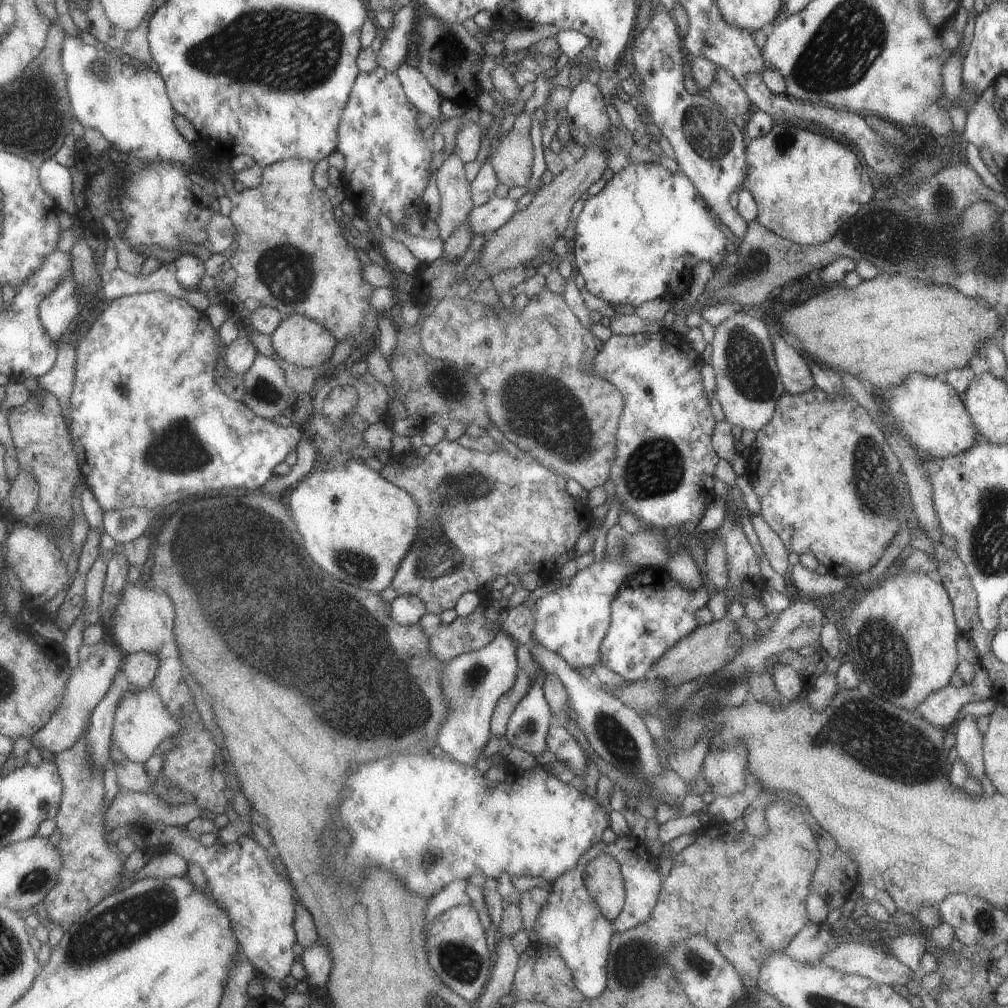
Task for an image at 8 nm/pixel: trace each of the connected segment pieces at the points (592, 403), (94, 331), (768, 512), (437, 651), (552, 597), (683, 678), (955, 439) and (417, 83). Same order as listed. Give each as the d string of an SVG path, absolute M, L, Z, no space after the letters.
M544 287L539 291L539 294L533 295L529 299L527 298L527 300L527 304L523 309L516 311L513 306L511 308L503 308L504 306L500 304L495 308L479 303L474 299L459 298L449 291L445 297L439 300L437 306L427 316L421 326L421 330L418 332L421 348L430 358L451 362L459 370L471 374L479 382L479 386L483 390L484 404L491 425L505 437L505 440L516 445L521 452L527 452L536 462L539 462L540 466L545 466L545 468L553 470L555 474L565 476L566 480L573 479L581 488L589 492L592 488L603 486L609 479L609 466L611 466L611 462L615 458L615 432L617 432L618 419L624 403L621 394L611 384L591 372L591 362L593 362L595 354L598 354L599 350L601 350L602 342L597 340L590 330L579 322L579 318L565 304L562 294L555 294Z
M152 291L135 295L124 295L113 300L111 304L92 322L92 327L83 339L75 344L76 365L73 389L67 404L65 418L73 442L73 450L77 454L82 476L86 485L94 494L103 511L122 510L130 507L164 508L173 502L181 502L185 498L195 498L205 492L237 492L243 490L259 490L267 480L274 477L274 471L279 464L285 463L285 458L295 450L305 435L300 427L292 425L287 428L276 424L275 419L258 416L243 402L225 394L217 382L217 360L223 348L222 339L217 329L209 322L205 312L197 310L191 302L176 298L167 292Z
M816 387L805 394L799 395L784 392L777 400L771 418L769 418L761 430L755 433L755 441L749 449L749 456L743 463L743 469L746 472L746 477L751 487L753 487L755 496L759 500L759 516L779 536L779 540L783 542L788 552L794 552L798 556L806 553L813 554L818 564L822 564L828 573L847 580L851 572L867 572L872 566L877 564L881 554L885 552L885 548L893 540L893 536L906 527L907 514L911 514L912 508L906 480L899 466L899 460L895 458L895 454L893 454L889 444L885 441L885 436L879 430L879 426L871 420L867 410L861 408L855 402L855 398L850 397L849 393L845 394L845 396L827 396L825 392Z
M479 606L479 612L471 613L465 617L457 617L451 624L439 623L435 628L435 632L428 638L430 653L440 664L447 664L453 658L459 657L464 653L471 653L479 650L500 632L499 622L501 616L494 606L483 610L483 606Z
M604 556L600 562L593 562L587 568L577 571L575 576L566 581L560 581L557 590L553 590L541 598L535 599L533 602L533 618L535 618L535 622L531 626L532 638L546 650L557 654L559 658L565 660L565 663L573 670L595 666L595 664L601 665L601 662L599 662L599 646L601 646L601 642L609 628L611 600L615 598L619 586L627 578L631 578L633 574L637 574L637 572L641 572L643 569L641 566L637 566L637 564L625 562L623 558L621 560L613 560L613 558Z
M723 619L712 621L704 626L697 626L691 634L679 638L671 648L667 648L651 666L653 678L659 678L665 686L677 688L683 683L708 676L727 664L735 652L743 646L743 638L735 628L735 621Z
M911 372L901 384L884 393L883 406L897 432L922 459L954 456L973 448L977 430L955 390L935 377Z
M405 62L405 64L401 64L397 74L406 90L407 99L419 110L419 113L434 120L440 120L442 96L431 86L426 76L415 67L415 63Z

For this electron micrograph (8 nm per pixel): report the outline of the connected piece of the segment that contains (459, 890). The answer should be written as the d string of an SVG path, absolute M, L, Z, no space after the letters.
M464 879L454 880L443 886L441 890L427 900L424 913L424 931L431 928L430 923L433 921L433 918L442 914L445 910L463 904L471 905L469 897L465 894L465 886L467 886L467 883L469 883L468 880Z

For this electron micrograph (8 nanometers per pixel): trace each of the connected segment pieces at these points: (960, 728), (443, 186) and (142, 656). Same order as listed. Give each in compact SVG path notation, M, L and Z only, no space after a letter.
M975 714L965 715L951 729L954 734L956 759L963 762L963 766L967 768L971 778L980 782L983 778L981 734L977 729L977 724L975 724Z
M457 154L447 156L436 173L440 206L435 221L439 230L438 238L444 241L466 222L473 204L469 198L469 182L465 180L464 164Z
M139 652L126 655L124 672L130 684L129 691L131 689L139 691L154 686L159 668L161 668L161 662L157 654Z

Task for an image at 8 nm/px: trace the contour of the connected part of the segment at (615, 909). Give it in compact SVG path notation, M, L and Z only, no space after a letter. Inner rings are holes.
M599 854L583 872L583 884L606 920L614 920L624 904L624 887L618 861Z

